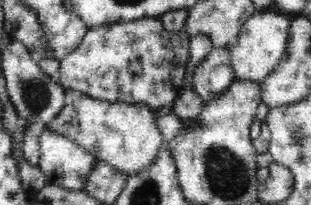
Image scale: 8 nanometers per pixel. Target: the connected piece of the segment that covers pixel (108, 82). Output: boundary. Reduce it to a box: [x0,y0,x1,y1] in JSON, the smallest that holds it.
[59,18,190,110]

